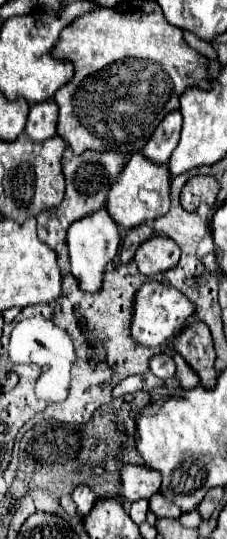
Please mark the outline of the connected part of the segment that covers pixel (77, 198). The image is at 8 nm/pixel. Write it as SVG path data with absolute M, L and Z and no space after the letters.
M66 149L62 153L62 171L64 171L64 179L66 179L66 195L58 207L46 209L44 213L40 213L36 217L40 241L44 241L52 249L56 249L56 245L66 241L66 231L74 221L78 221L80 217L88 217L88 215L96 213L98 209L102 209L112 183L118 179L118 175L124 169L124 163L126 163L126 155L120 151L104 151L104 153L102 151L86 151L82 155L74 155L72 149Z

